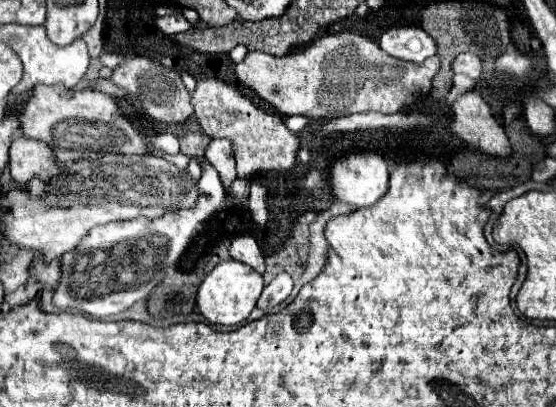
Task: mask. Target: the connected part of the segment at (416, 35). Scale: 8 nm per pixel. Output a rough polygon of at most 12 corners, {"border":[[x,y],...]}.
{"border":[[391,27],[379,47],[391,57],[421,63],[437,43],[421,27]]}

